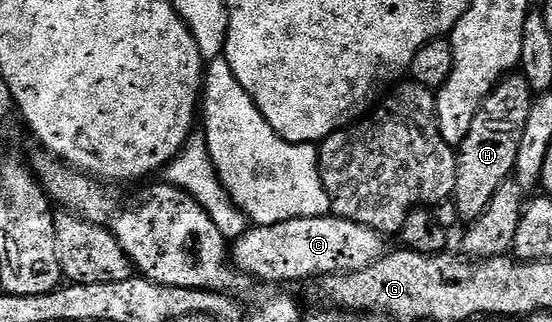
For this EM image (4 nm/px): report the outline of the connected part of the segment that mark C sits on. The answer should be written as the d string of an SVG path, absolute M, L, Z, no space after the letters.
M328 214L248 227L233 241L229 256L244 277L252 276L267 284L291 284L294 280L307 280L310 276L322 278L365 270L385 255L383 240L382 232Z

